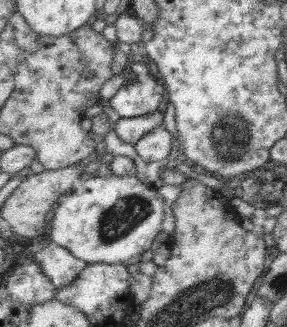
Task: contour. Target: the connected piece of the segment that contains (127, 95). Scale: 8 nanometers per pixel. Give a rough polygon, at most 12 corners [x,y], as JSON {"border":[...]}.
{"border":[[144,63],[110,98],[121,117],[158,110],[164,85]]}

